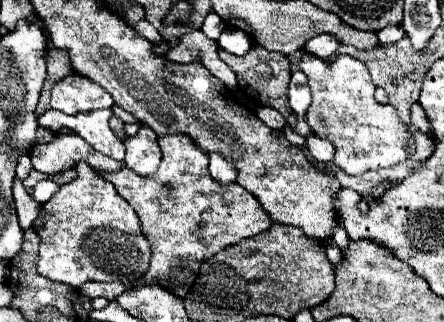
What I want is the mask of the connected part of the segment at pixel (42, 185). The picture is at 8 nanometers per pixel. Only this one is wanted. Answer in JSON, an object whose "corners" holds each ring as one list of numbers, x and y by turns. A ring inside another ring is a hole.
{"corners":[[41,180,41,182,33,188,33,198,35,198,39,204,45,204,57,190,59,190,59,184,55,184,53,180]]}

